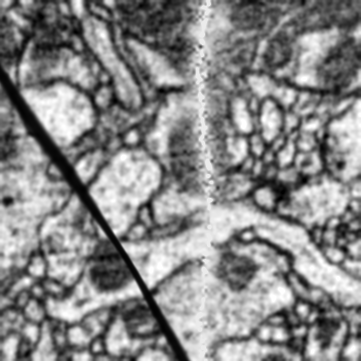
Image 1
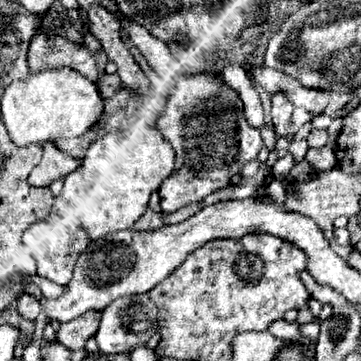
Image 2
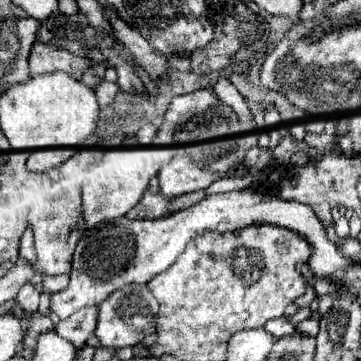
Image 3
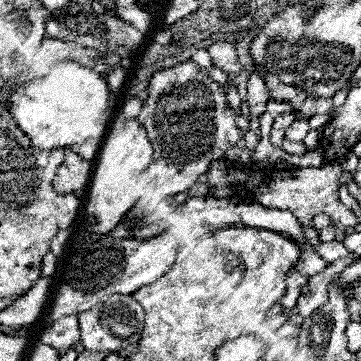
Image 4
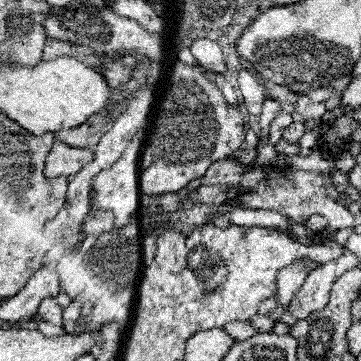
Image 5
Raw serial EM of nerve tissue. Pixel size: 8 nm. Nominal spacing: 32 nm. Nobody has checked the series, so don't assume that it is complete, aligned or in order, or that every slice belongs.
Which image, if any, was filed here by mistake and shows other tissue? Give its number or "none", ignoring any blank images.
none

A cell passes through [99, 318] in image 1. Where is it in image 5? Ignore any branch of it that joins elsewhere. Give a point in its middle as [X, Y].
[106, 351]

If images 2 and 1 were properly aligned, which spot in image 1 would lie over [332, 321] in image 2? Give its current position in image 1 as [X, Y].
[320, 325]

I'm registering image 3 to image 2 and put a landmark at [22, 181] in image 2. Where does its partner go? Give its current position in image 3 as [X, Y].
[19, 167]

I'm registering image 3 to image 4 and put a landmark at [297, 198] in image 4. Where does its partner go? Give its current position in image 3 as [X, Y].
[315, 191]

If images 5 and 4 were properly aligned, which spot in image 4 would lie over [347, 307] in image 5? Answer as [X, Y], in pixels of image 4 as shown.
[347, 306]

